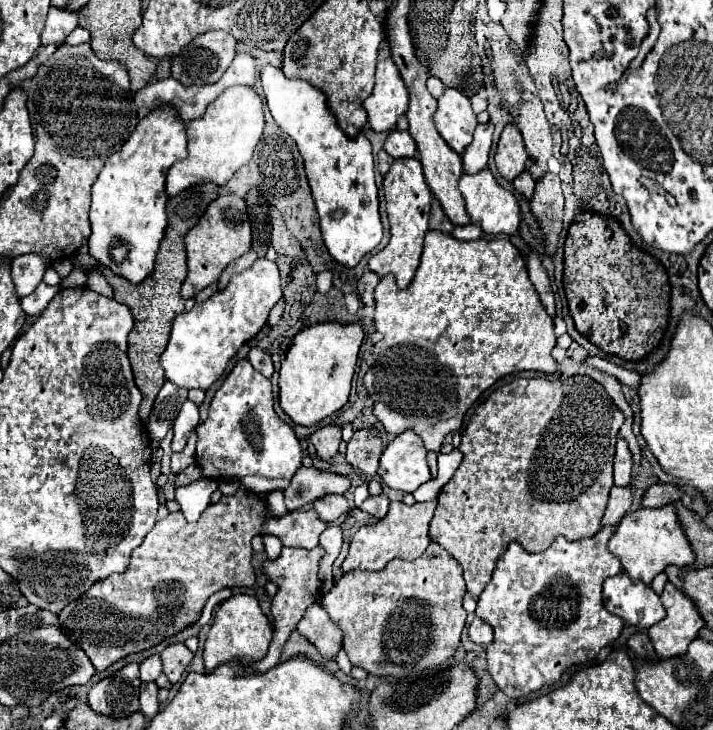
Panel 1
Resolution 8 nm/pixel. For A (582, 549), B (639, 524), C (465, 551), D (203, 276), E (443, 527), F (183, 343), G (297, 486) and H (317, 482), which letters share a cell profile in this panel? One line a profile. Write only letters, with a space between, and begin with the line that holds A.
A
B
C E
D
F
G H

